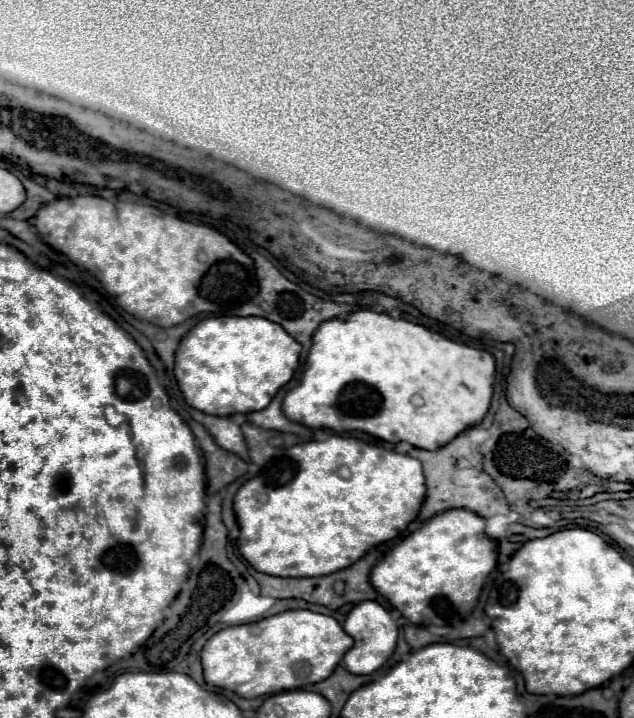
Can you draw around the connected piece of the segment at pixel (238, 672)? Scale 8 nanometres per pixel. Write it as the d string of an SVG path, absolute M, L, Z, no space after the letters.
M293 609L255 623L221 629L203 645L201 665L207 685L255 699L327 679L351 647L353 639L337 619L309 609Z

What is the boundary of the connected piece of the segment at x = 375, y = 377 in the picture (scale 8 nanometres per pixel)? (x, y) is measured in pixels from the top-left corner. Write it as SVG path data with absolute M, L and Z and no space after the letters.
M361 309L361 311L351 313L345 319L327 319L317 327L317 331L313 333L313 345L311 345L311 351L309 351L309 357L307 357L307 369L301 377L301 383L285 395L283 413L285 413L287 419L291 419L295 423L301 423L305 427L311 427L311 429L333 429L333 431L339 431L339 433L343 433L343 431L363 431L363 433L375 435L375 437L379 437L383 441L389 441L389 443L407 441L407 443L411 443L413 447L419 447L419 449L439 449L439 447L447 445L451 439L455 439L467 427L477 425L479 421L483 421L483 417L489 409L489 403L491 403L491 395L493 395L493 375L495 375L495 359L493 359L491 353L473 349L473 347L463 345L463 343L455 343L455 341L443 337L441 333L429 331L423 325L417 325L417 323L411 323L411 321L405 321L405 319L393 319L387 313L375 313L375 311L369 311L369 309Z

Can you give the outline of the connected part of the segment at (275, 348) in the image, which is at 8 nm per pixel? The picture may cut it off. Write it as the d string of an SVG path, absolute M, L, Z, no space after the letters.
M207 317L201 319L179 343L175 351L175 379L185 395L187 405L209 415L253 413L269 405L275 393L293 377L299 363L301 345L277 323L265 317Z

